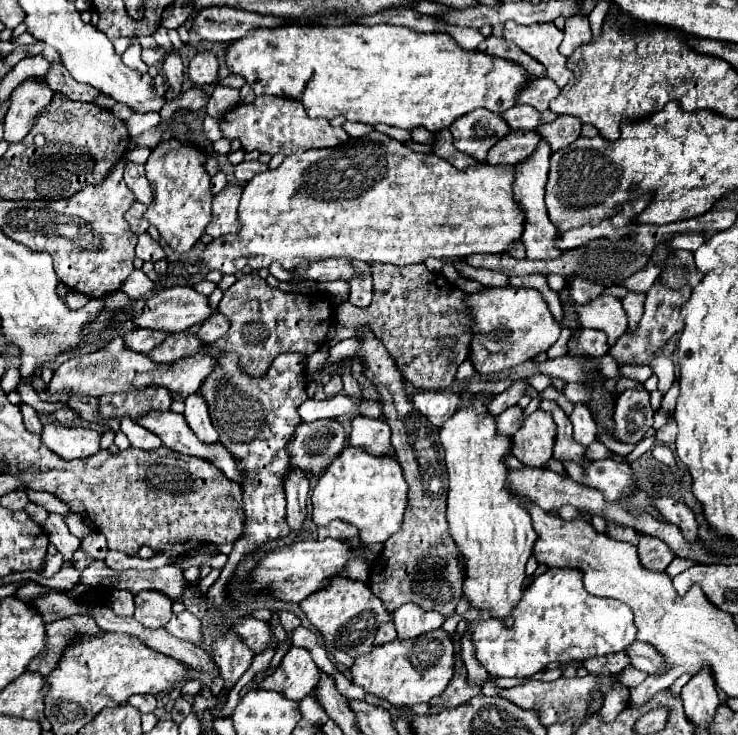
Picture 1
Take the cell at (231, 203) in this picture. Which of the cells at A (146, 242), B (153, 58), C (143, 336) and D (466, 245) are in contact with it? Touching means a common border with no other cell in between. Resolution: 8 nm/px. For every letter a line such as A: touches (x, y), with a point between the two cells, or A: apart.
A: apart
B: apart
C: apart
D: touches (238, 219)

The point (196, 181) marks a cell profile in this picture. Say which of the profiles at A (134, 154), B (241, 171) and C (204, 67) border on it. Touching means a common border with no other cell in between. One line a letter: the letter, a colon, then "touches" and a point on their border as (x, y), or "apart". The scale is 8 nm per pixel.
A: touches (148, 157)
B: apart
C: apart

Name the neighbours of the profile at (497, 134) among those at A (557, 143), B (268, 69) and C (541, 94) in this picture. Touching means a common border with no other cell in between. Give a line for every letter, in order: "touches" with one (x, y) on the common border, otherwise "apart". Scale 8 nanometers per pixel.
A: apart
B: touches (473, 110)
C: apart

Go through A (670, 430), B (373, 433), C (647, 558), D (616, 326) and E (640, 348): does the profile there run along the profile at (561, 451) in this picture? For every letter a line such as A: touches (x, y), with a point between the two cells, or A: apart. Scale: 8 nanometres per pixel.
A: apart
B: apart
C: apart
D: apart
E: apart

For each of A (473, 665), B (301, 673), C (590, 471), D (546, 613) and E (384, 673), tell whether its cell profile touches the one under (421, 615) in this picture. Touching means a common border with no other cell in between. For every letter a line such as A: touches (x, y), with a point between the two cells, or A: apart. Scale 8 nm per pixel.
A: apart
B: apart
C: apart
D: apart
E: touches (418, 635)

